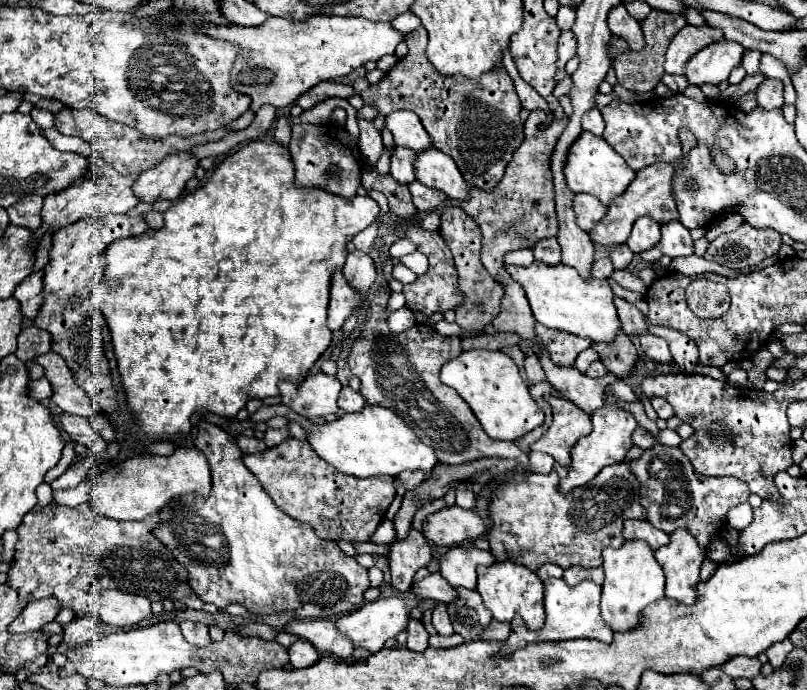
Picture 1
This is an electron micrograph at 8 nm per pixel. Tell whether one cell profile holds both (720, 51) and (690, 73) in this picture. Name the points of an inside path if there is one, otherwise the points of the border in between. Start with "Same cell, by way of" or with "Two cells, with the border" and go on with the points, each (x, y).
Same cell, by way of (698, 78)

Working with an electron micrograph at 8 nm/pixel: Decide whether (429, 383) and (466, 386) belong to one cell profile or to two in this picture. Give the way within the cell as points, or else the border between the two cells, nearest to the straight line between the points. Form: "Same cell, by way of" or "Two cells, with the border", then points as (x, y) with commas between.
Two cells, with the border (462, 351), (458, 358), (449, 360), (443, 366), (439, 378), (444, 385), (450, 386), (457, 391), (457, 394), (469, 405), (473, 414), (481, 423)

